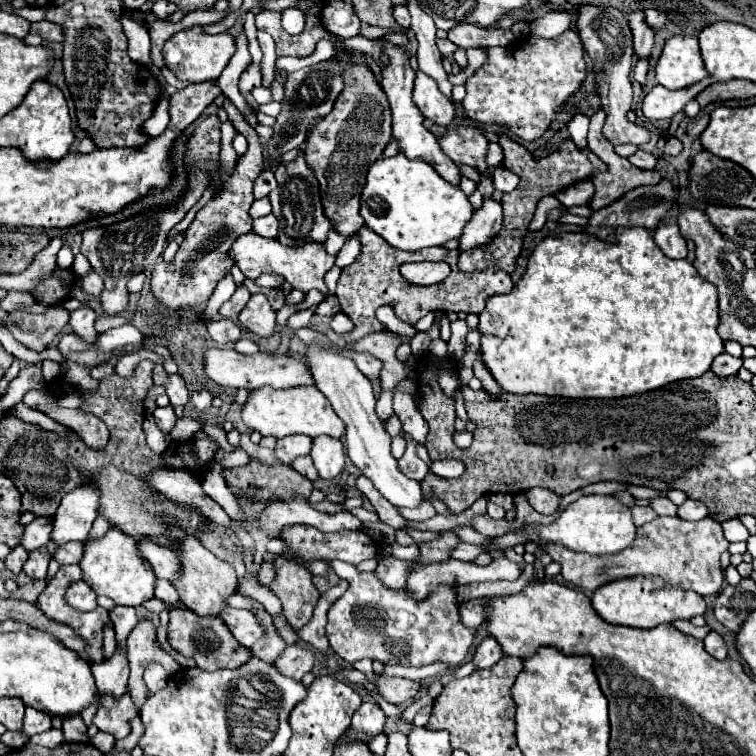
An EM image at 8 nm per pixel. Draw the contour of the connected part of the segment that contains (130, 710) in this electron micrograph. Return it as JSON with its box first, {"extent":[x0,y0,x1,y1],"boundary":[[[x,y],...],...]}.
{"extent":[93,694,139,740],"boundary":[[[103,694],[99,702],[99,710],[93,716],[93,724],[107,734],[113,734],[117,740],[125,738],[131,732],[131,720],[139,714],[139,708],[133,704],[129,694],[121,698],[113,698],[111,694]]]}

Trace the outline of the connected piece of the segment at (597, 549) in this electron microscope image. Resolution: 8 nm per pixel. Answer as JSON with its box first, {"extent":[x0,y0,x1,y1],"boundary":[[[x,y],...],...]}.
{"extent":[541,496,635,554],"boundary":[[[583,496],[569,504],[553,524],[541,526],[545,540],[555,540],[577,552],[589,554],[615,554],[635,540],[635,524],[631,510],[615,496]]]}

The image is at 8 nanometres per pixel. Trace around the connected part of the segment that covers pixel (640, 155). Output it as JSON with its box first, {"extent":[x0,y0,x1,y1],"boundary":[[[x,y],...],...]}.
{"extent":[627,150,657,170],"boundary":[[[637,150],[637,152],[635,152],[635,154],[631,154],[627,160],[629,160],[633,166],[641,168],[641,170],[653,170],[653,168],[655,168],[655,164],[657,164],[655,156],[653,156],[653,154],[649,154],[649,152],[645,152],[645,150]]]}

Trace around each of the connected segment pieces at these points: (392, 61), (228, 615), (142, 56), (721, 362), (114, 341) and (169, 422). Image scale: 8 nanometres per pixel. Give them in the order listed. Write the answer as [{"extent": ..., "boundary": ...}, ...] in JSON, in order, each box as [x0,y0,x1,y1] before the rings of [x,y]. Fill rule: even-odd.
[{"extent":[379,38,459,184],"boundary":[[[379,38],[379,42],[383,42],[383,54],[389,58],[389,62],[381,68],[381,86],[389,98],[391,110],[393,110],[393,138],[399,144],[399,152],[403,152],[407,158],[421,158],[427,164],[431,164],[439,176],[443,176],[447,182],[451,184],[459,184],[459,168],[457,164],[453,164],[449,160],[449,156],[441,150],[437,138],[423,126],[423,114],[419,112],[419,108],[415,106],[411,92],[413,92],[413,80],[415,80],[415,70],[409,66],[409,56],[401,46],[391,44],[387,38]]]},{"extent":[223,606,265,648],"boundary":[[[227,606],[223,610],[223,622],[227,624],[235,640],[245,648],[251,648],[259,638],[265,636],[263,622],[257,616],[253,616],[249,610],[237,610]]]},{"extent":[119,14,151,66],"boundary":[[[121,14],[119,20],[125,20],[125,30],[129,30],[129,56],[131,60],[135,60],[137,64],[145,64],[151,66],[151,40],[149,40],[149,32],[145,26],[137,24],[135,20],[131,20],[129,16]]]},{"extent":[711,352,743,376],"boundary":[[[723,352],[719,354],[715,360],[713,360],[713,366],[711,370],[717,374],[717,376],[735,376],[739,372],[739,368],[743,366],[743,360],[741,358],[733,358],[731,354]]]},{"extent":[99,324,143,350],"boundary":[[[123,324],[99,336],[101,350],[113,350],[117,346],[127,346],[127,344],[137,344],[137,342],[143,342],[143,334],[131,324]]]},{"extent":[153,406,177,434],"boundary":[[[157,406],[155,412],[153,412],[153,418],[155,418],[157,426],[159,426],[165,434],[169,434],[171,428],[175,426],[175,422],[177,422],[177,416],[175,416],[175,412],[173,412],[171,406],[165,406],[165,408],[159,408],[159,406]]]}]

